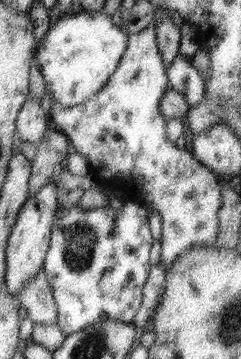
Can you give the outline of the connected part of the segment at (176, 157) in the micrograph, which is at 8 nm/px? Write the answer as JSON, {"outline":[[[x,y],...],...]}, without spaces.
{"outline":[[[155,21],[144,30],[131,34],[128,46],[119,68],[97,95],[87,103],[75,107],[53,104],[50,121],[70,137],[71,146],[84,156],[94,178],[147,209],[158,211],[162,218],[160,263],[167,270],[184,253],[196,247],[216,245],[221,229],[219,212],[223,208],[222,186],[214,170],[203,165],[188,148],[179,149],[167,139],[167,121],[161,113],[160,105],[163,96],[170,90],[170,78],[169,69],[165,66],[163,53],[159,48]]]}

